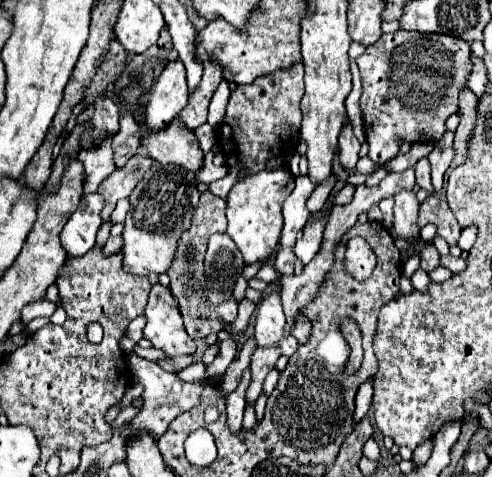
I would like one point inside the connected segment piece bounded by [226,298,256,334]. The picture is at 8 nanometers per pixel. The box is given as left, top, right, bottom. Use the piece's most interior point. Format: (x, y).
(246, 308)

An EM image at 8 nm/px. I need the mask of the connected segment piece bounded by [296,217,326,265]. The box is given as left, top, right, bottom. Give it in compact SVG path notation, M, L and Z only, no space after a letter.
M322 217L320 221L312 223L312 225L306 225L304 227L304 235L296 241L296 257L306 265L314 259L314 255L318 253L320 249L320 243L322 243L322 231L324 231L324 225L326 225L326 217Z

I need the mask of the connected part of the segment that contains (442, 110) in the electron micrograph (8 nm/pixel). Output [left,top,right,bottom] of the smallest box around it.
[356,33,470,163]

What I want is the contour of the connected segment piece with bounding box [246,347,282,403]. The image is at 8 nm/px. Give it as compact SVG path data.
M262 347L262 349L256 349L256 355L252 355L252 383L248 387L248 393L246 393L246 401L254 403L256 397L262 393L262 383L266 379L266 375L270 373L270 369L276 365L278 357L280 357L280 347Z

